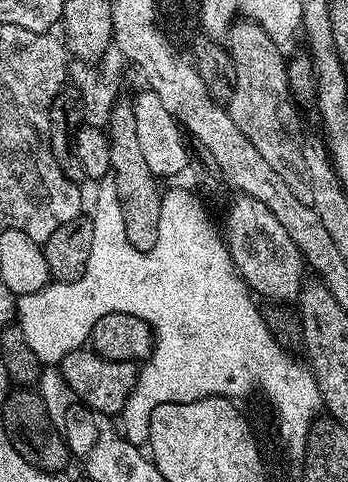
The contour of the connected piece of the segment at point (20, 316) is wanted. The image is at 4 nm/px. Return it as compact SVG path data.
M82 276L73 283L53 281L35 293L16 298L16 326L21 328L27 345L43 365L60 364L67 353L80 350L92 338L95 323L105 316L97 315L97 311L89 311L89 307L81 307L81 283L85 283Z

